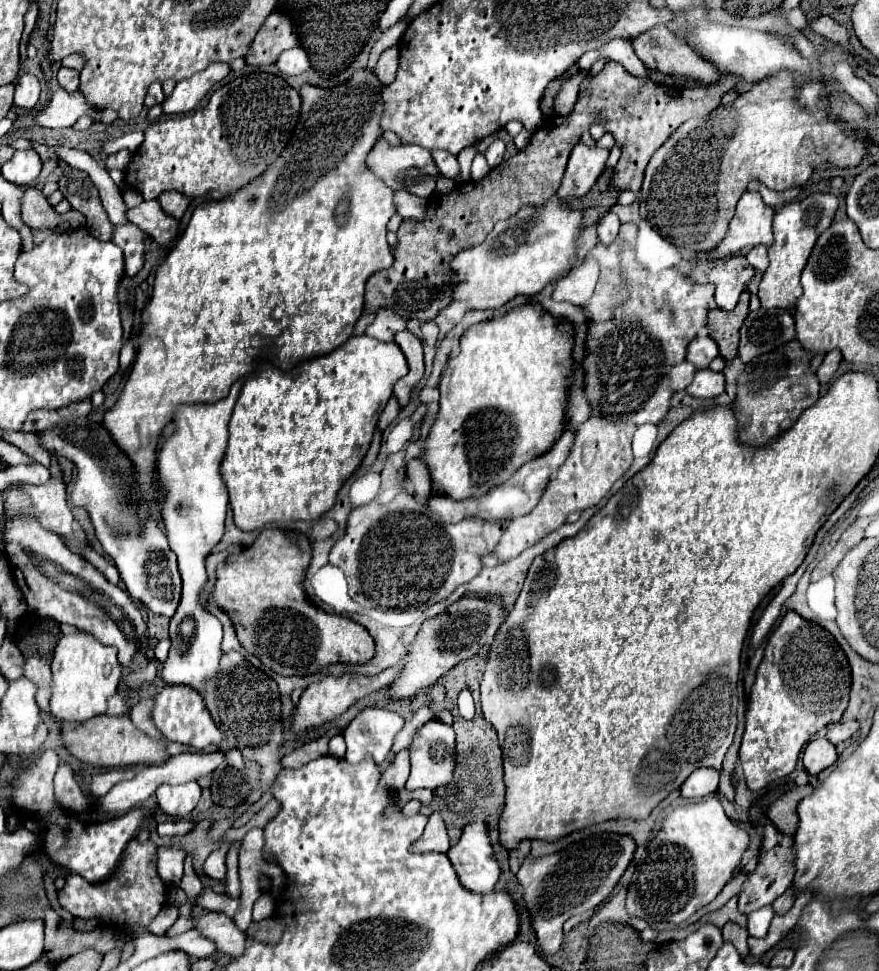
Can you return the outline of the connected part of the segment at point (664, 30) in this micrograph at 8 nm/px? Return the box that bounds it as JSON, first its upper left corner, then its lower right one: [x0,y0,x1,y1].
[632,25,718,85]

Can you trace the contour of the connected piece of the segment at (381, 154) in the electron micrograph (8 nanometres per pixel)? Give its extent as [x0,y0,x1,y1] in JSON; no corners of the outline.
[366,139,438,197]

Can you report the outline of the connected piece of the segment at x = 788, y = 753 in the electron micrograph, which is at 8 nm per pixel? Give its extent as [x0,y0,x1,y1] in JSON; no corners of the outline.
[740,611,850,791]

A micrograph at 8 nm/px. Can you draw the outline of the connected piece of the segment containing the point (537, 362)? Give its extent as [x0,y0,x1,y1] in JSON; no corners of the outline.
[426,305,574,501]

